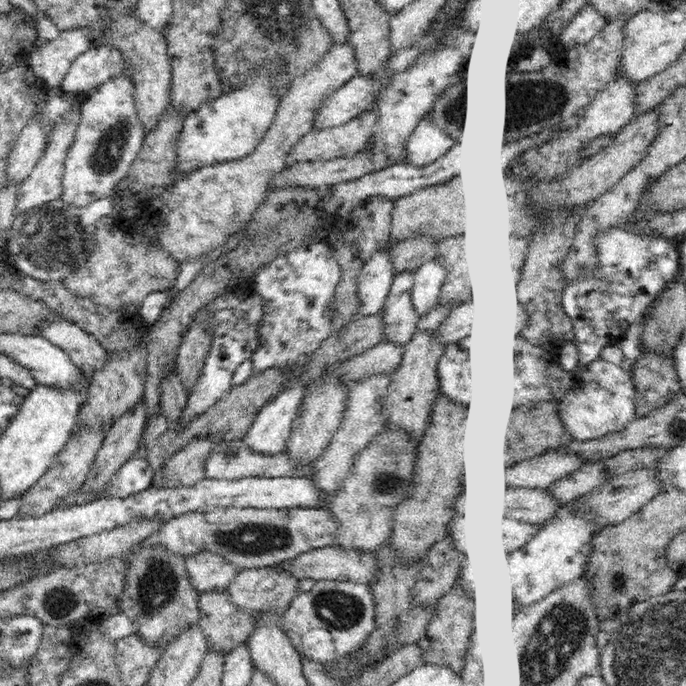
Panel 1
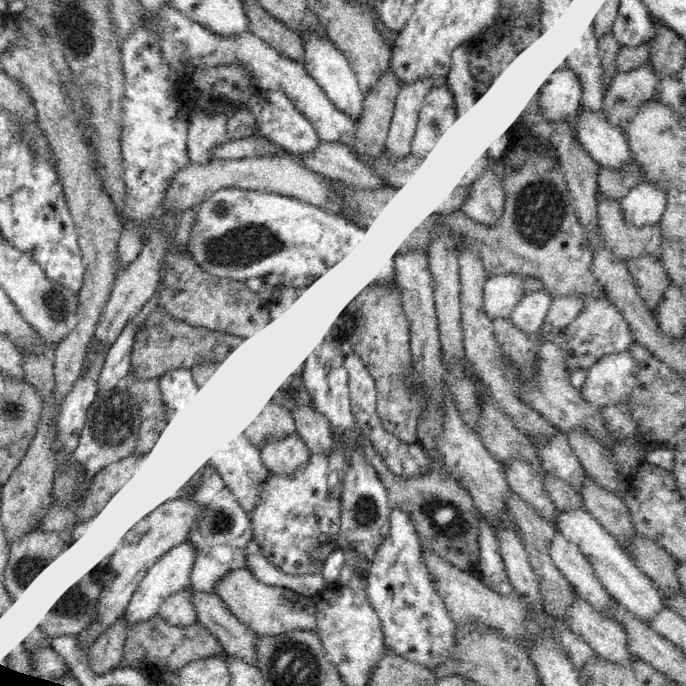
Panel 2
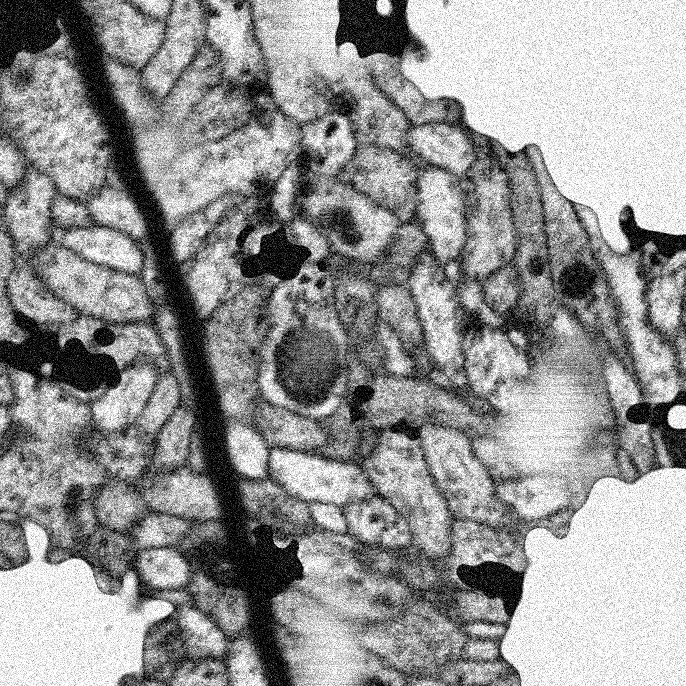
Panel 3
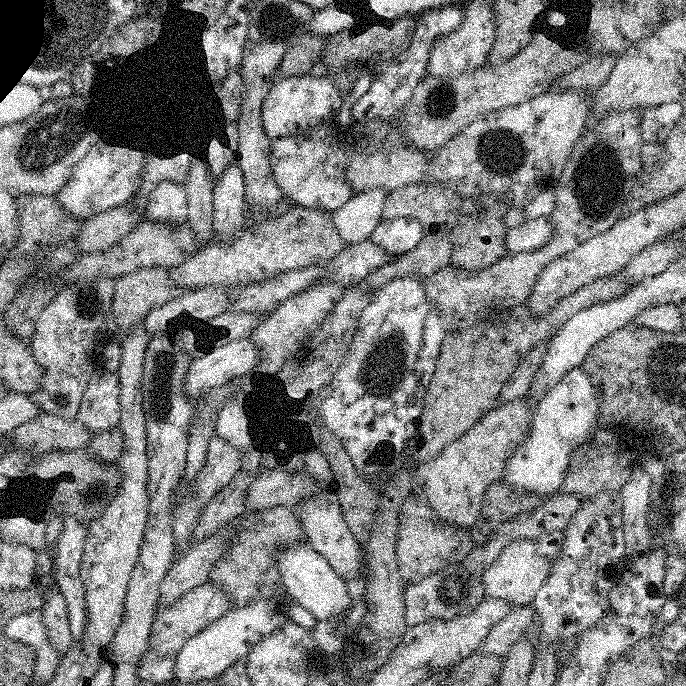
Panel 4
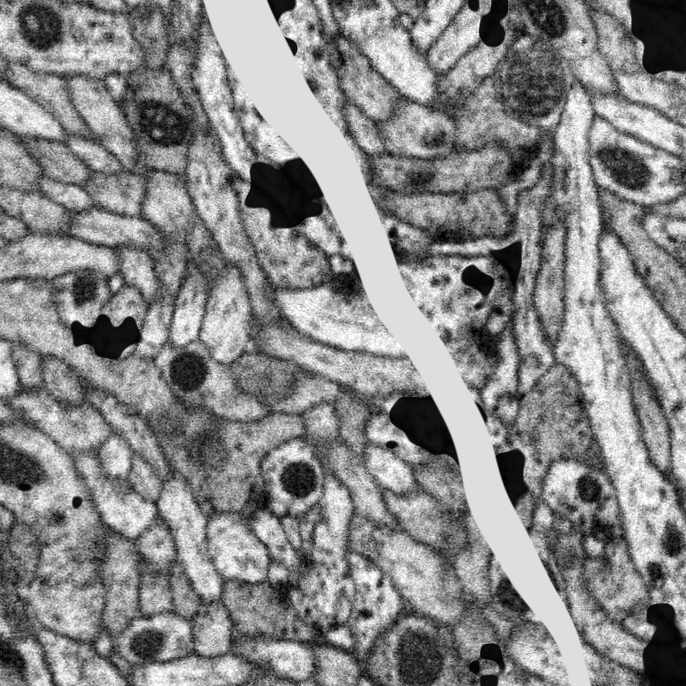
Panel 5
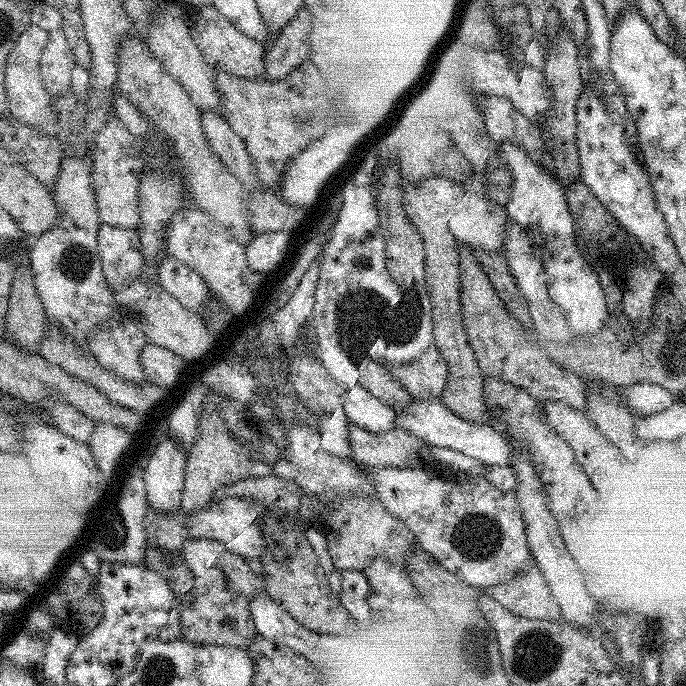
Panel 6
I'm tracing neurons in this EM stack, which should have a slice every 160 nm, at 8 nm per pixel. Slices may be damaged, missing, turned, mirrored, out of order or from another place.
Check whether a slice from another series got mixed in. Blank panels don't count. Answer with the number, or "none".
none

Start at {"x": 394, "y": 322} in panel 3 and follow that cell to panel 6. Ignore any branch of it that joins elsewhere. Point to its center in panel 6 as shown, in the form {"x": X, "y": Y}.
{"x": 497, "y": 267}

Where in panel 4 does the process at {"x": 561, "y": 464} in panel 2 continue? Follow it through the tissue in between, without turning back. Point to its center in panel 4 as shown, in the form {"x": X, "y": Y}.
{"x": 14, "y": 409}

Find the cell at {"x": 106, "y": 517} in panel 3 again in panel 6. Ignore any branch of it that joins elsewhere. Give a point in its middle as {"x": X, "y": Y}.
{"x": 166, "y": 532}

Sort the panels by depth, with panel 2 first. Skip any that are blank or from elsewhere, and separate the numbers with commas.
2, 5, 1, 4, 6, 3

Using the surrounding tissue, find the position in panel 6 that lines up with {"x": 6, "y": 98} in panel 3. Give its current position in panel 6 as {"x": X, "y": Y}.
{"x": 30, "y": 112}

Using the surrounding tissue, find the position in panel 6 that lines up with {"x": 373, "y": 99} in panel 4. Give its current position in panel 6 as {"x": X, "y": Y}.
{"x": 336, "y": 566}

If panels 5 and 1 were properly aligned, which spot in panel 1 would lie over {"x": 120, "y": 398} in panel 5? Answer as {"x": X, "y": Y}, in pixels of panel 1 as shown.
{"x": 440, "y": 547}

